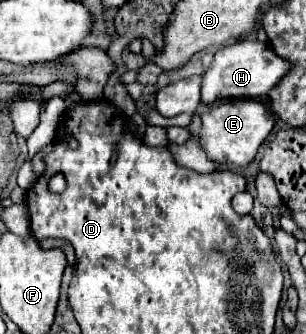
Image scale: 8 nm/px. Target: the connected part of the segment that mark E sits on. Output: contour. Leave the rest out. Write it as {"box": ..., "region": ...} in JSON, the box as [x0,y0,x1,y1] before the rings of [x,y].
{"box":[200,100,274,166],"region":[[[230,100],[202,114],[200,138],[206,154],[220,164],[248,166],[274,128],[274,114],[260,100]]]}

